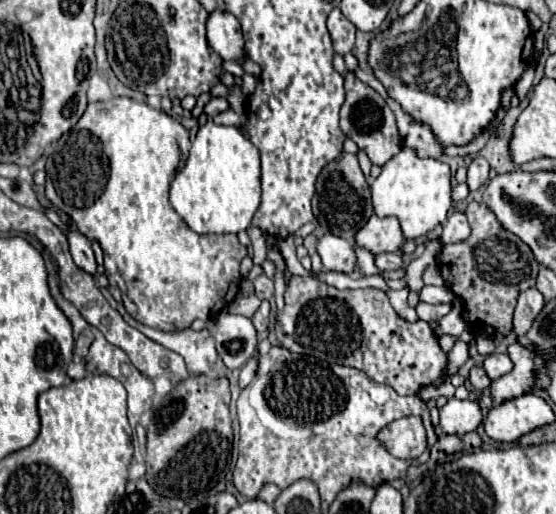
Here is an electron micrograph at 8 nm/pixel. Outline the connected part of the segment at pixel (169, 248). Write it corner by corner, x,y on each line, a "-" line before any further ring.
117,96
117,98
111,98
107,102
93,102
93,104
89,104
85,114
75,124
75,128
69,134
65,134
59,142
55,142
55,146
49,146
47,152
45,152
45,158
47,158
47,184
45,184
45,192
47,192
49,202
59,212
67,214
83,236
87,236
91,242
99,242
101,244
103,254
105,254
105,274
109,278
109,284
117,286
123,292
123,306
127,308
127,312
137,322
141,322
145,326
151,326
155,330
161,330
161,332
187,330
193,320
197,320
197,318
213,318
225,306
229,306
229,302
233,302
233,298
239,292
239,282
241,282
239,264
247,256
247,248
243,244
239,244
235,234
221,234
221,236
207,234
207,236
199,236
193,230
189,230
189,226
181,220
181,216
169,204
169,184
175,178
175,172
179,168
183,150
189,148
189,146
191,146
189,132
177,120
173,120
169,114
165,114
163,110
155,110
155,108
147,106
146,101

